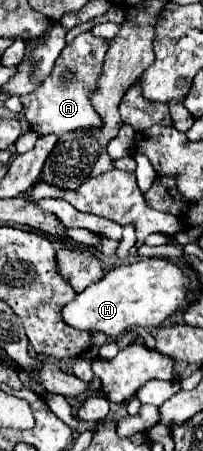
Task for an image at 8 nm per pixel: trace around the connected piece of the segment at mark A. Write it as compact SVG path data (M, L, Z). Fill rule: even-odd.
M90 33L78 35L72 45L66 45L62 49L60 57L56 59L56 65L54 65L52 73L44 79L44 83L34 93L22 97L24 117L30 123L32 131L36 131L40 135L54 133L54 135L62 137L68 131L100 129L104 125L102 119L100 119L100 115L92 107L90 95L98 89L98 77L102 73L102 63L104 63L106 51L108 51L108 43L104 39L100 39L100 37L92 37ZM68 67L76 69L76 77L70 83L70 87L62 87L60 75Z

